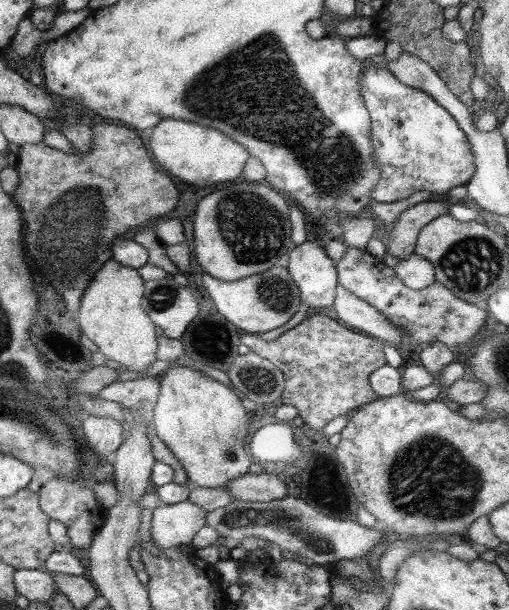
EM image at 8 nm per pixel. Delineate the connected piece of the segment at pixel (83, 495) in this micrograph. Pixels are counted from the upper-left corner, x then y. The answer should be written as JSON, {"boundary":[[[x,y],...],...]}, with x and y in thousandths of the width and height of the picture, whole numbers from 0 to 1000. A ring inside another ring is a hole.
{"boundary":[[[106,782],[83,795],[75,811],[79,836],[96,852],[126,857],[134,866],[139,898],[165,908],[181,892],[189,872],[204,861],[208,849],[208,836],[196,831],[181,802],[169,800],[167,787]]]}

